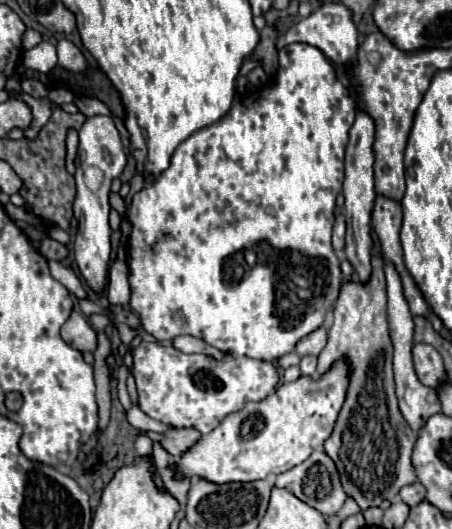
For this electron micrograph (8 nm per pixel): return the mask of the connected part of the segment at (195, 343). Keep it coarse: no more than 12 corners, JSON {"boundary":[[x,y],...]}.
{"boundary":[[176,336],[172,346],[192,354],[202,352],[214,358],[224,354],[194,336]]}

